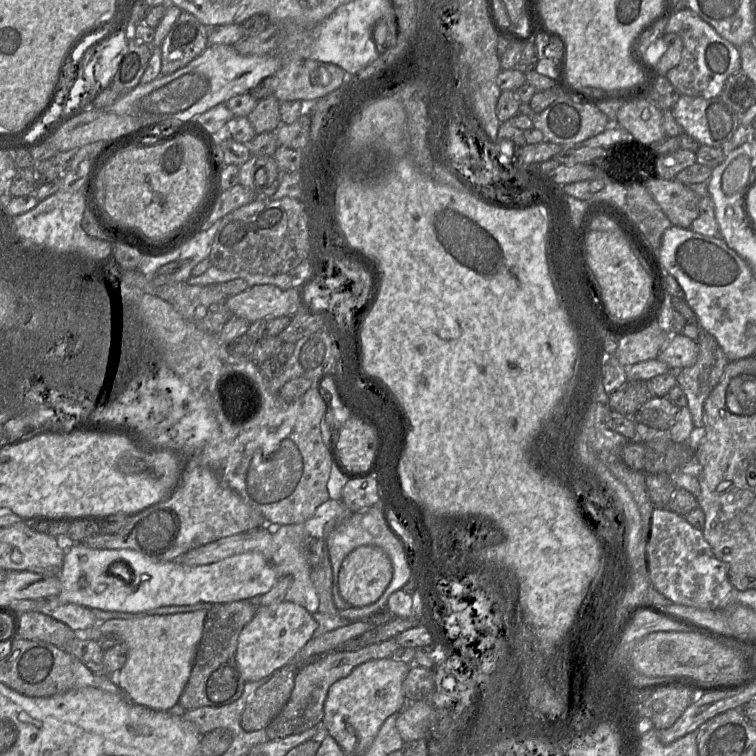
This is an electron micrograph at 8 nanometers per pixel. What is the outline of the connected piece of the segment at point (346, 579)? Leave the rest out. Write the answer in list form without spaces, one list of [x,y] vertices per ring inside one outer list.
[[[362,545],[343,560],[338,575],[341,597],[354,607],[376,602],[393,577],[393,566],[386,552],[374,545]]]

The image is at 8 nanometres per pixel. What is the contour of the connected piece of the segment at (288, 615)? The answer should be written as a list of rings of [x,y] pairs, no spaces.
[[[282,601],[276,605],[258,606],[253,619],[238,637],[236,663],[246,682],[271,676],[276,670],[294,661],[298,651],[314,636],[317,622],[304,607]]]

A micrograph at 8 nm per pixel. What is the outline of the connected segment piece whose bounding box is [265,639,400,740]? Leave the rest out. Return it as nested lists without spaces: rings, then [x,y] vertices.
[[[395,639],[372,644],[354,651],[335,650],[307,664],[299,665],[295,683],[289,700],[280,713],[265,728],[269,740],[280,740],[287,736],[302,733],[324,717],[324,704],[329,688],[338,680],[347,677],[359,665],[370,661],[392,657],[400,648]]]

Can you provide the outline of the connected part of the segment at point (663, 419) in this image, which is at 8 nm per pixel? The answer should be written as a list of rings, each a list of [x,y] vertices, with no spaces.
[[[653,396],[632,417],[638,423],[669,431],[675,423],[678,411],[679,407],[672,404],[666,397]]]

